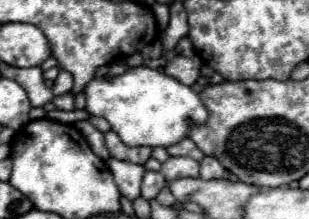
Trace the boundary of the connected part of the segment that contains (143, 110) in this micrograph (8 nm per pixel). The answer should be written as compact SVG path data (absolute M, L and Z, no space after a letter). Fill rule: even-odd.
M134 67L118 77L96 77L86 85L84 95L86 111L104 117L128 147L168 147L184 139L192 125L208 119L208 111L196 91L150 67Z

